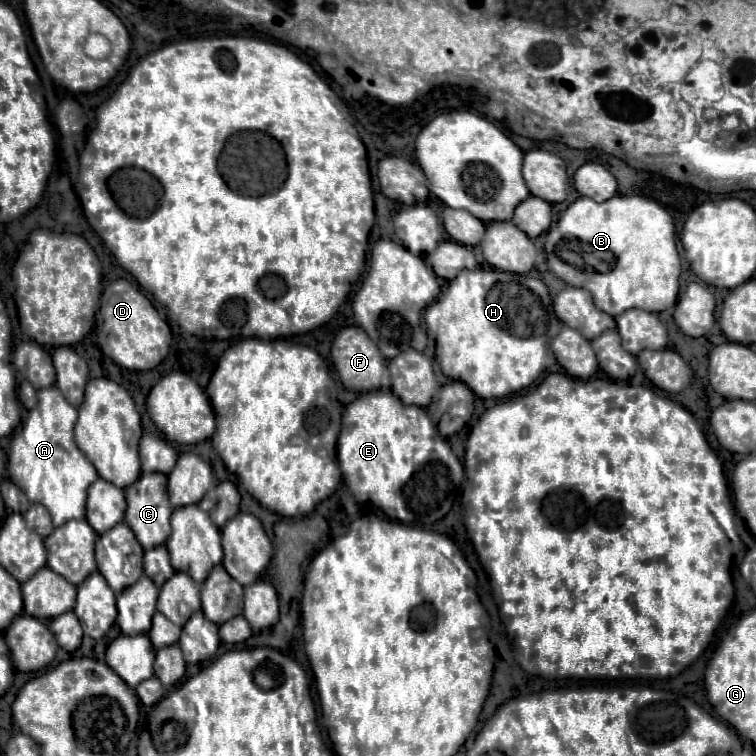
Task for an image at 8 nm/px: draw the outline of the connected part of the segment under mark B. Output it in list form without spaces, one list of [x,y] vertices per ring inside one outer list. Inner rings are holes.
[[[616,194],[606,202],[596,202],[580,196],[562,212],[556,228],[548,232],[544,248],[578,270],[612,272],[608,304],[596,304],[598,310],[610,316],[618,316],[630,308],[662,312],[676,304],[680,256],[674,240],[674,220],[650,198]]]

